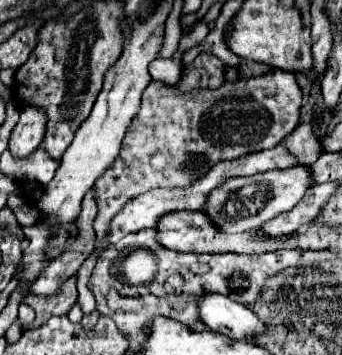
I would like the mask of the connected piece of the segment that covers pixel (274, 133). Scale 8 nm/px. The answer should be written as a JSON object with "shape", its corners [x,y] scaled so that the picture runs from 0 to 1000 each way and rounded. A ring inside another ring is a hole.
{"shape":[[[816,192],[763,214],[705,220],[687,237],[658,231],[635,254],[582,248],[541,265],[447,225],[418,259],[412,304],[371,361],[336,456],[278,513],[289,597],[272,620],[272,648],[284,676],[307,676],[330,603],[371,563],[447,530],[547,530],[635,456],[810,411],[874,349],[880,282],[886,265],[863,214]],[[576,439],[599,445],[594,468],[553,473]]]}

